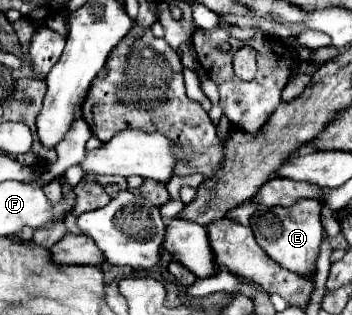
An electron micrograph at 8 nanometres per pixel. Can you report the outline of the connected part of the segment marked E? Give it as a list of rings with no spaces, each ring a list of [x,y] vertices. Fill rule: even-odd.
[[[297,199],[289,207],[271,207],[257,211],[251,217],[251,229],[261,245],[261,249],[277,261],[281,267],[301,273],[303,277],[313,277],[315,261],[319,257],[319,247],[323,239],[323,227],[321,227],[321,209],[323,203],[315,199]]]

